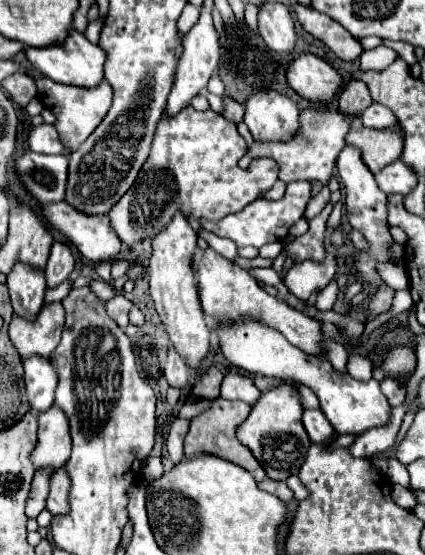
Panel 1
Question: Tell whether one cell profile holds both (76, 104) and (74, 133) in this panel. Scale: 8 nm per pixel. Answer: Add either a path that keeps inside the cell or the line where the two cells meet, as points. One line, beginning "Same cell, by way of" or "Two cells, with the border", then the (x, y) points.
Same cell, by way of (65, 123)

